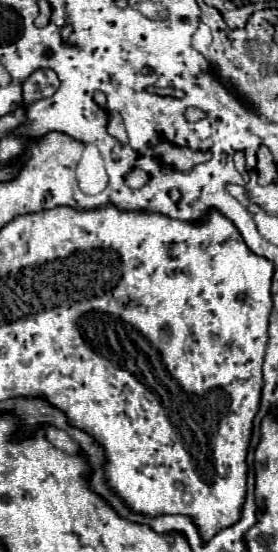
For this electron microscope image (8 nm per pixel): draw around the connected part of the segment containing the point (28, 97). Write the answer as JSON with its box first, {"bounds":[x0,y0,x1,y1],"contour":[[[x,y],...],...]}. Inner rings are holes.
{"bounds":[23,69,59,105],"contour":[[[39,69],[23,83],[23,103],[31,105],[39,99],[51,97],[59,89],[59,79],[53,69]]]}

